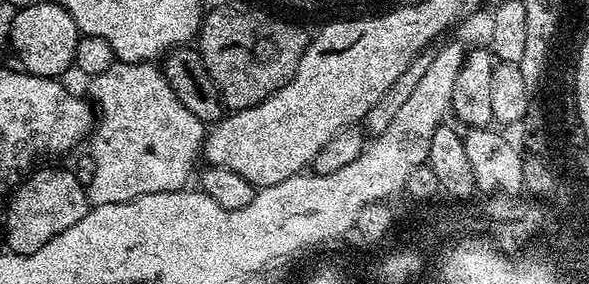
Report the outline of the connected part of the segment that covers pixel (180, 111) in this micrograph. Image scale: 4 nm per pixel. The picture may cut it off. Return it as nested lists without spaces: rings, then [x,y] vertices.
[[[116,62],[105,69],[105,73],[90,76],[90,102],[97,112],[93,130],[89,136],[89,154],[95,166],[93,181],[85,184],[87,201],[91,207],[101,205],[117,205],[125,201],[133,201],[149,193],[169,193],[181,191],[188,186],[187,178],[191,175],[191,166],[195,158],[200,158],[205,138],[205,125],[181,101],[177,101],[177,93],[169,89],[169,81],[165,81],[162,70],[154,62],[121,63]]]

